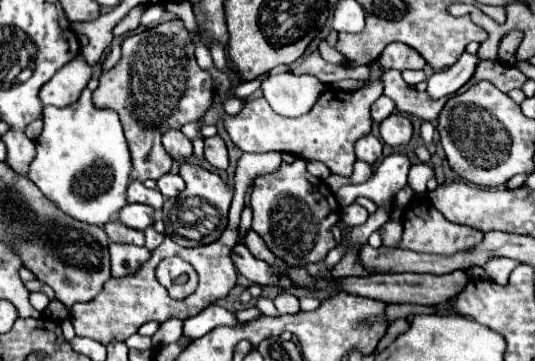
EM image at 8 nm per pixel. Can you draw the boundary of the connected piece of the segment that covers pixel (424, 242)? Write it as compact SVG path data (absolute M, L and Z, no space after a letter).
M412 197L410 203L404 209L404 217L402 217L402 225L404 225L404 233L402 239L398 243L400 249L410 249L410 251L418 251L418 253L434 253L434 255L454 255L458 251L470 249L476 243L482 241L484 233L464 227L464 225L454 225L450 221L444 219L444 215L440 211L434 209L434 205L422 197Z

